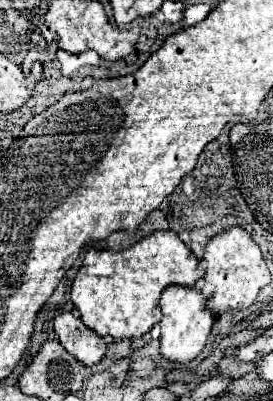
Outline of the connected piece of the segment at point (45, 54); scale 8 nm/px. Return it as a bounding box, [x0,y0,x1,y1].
[19,41,58,74]

